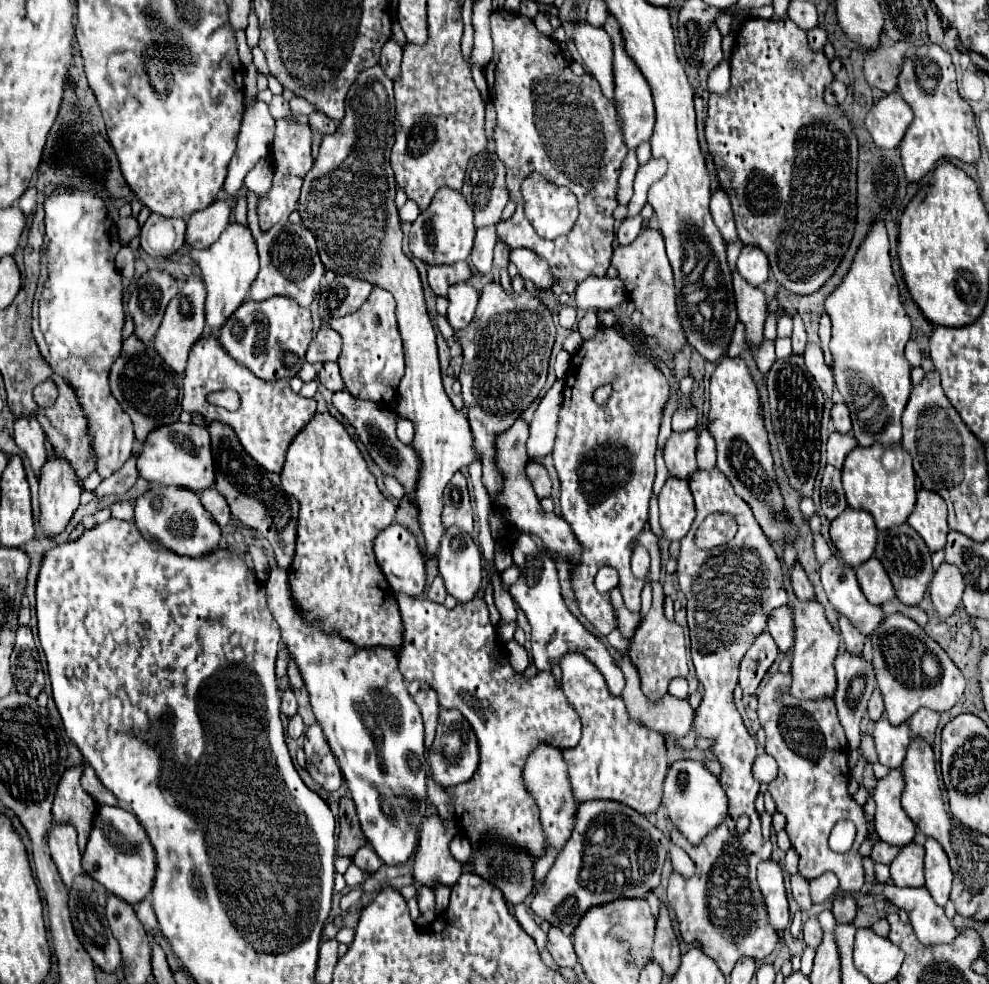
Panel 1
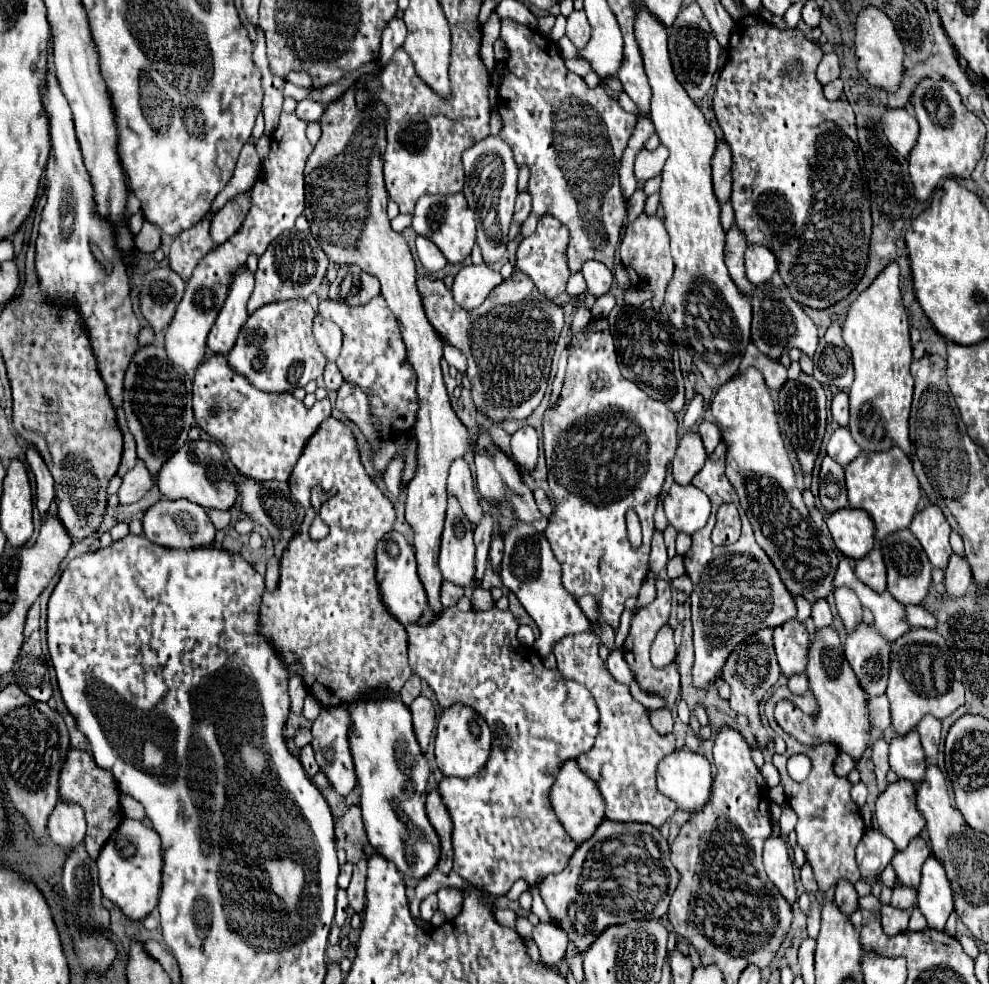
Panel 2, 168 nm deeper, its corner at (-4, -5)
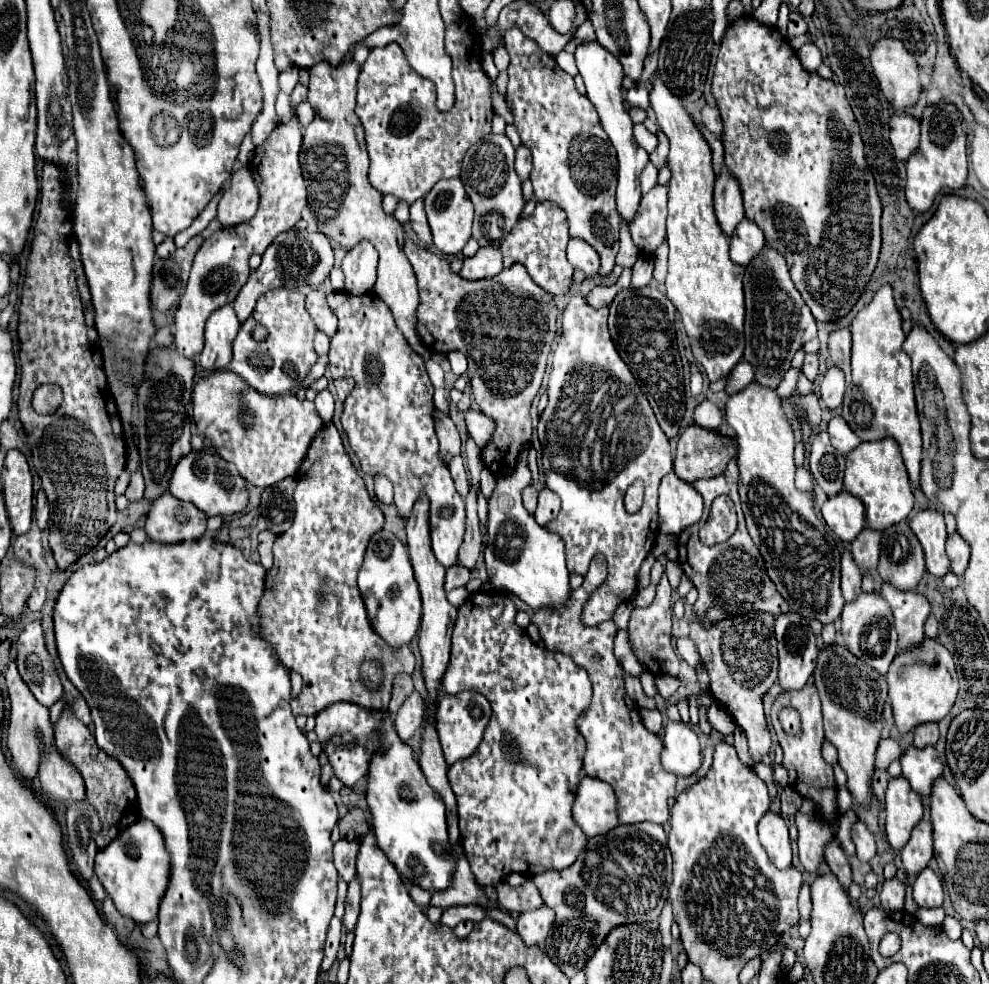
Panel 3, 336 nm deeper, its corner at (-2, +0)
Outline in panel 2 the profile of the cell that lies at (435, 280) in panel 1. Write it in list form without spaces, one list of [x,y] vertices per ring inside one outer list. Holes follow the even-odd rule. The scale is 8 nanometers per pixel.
[[[417,236],[417,256],[419,256],[421,264],[425,266],[425,270],[431,274],[437,274],[447,266],[447,260],[439,252],[439,248],[433,242],[427,242],[419,236]]]

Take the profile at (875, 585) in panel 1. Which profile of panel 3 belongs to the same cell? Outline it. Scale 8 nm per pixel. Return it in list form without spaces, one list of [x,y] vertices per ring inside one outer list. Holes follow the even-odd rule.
[[[865,527],[853,541],[851,541],[851,553],[853,559],[861,569],[875,571],[877,561],[879,561],[879,543],[881,543],[881,533]]]

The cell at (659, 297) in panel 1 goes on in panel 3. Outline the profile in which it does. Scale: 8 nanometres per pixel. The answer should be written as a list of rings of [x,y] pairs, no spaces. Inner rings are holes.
[[[655,185],[643,195],[637,217],[629,227],[631,237],[643,255],[653,255],[665,239],[667,221],[667,187]]]

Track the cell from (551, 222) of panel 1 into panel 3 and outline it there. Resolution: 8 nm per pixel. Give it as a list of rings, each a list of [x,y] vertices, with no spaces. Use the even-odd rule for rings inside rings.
[[[539,201],[535,211],[529,217],[523,217],[517,221],[517,225],[511,229],[511,233],[501,243],[503,255],[513,257],[515,261],[523,263],[529,271],[531,279],[543,287],[551,295],[565,295],[573,283],[573,265],[565,257],[565,247],[569,241],[567,233],[567,217],[561,211],[561,207],[553,201]]]

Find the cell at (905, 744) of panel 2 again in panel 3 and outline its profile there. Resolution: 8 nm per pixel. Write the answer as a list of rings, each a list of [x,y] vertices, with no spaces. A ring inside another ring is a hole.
[[[911,747],[903,753],[901,765],[903,777],[909,779],[913,791],[917,791],[921,797],[929,797],[933,783],[943,775],[943,763],[935,747]]]

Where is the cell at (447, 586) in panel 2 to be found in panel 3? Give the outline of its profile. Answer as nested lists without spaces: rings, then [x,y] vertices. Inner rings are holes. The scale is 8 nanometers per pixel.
[[[451,565],[447,569],[447,577],[445,577],[445,589],[451,591],[455,587],[461,587],[461,585],[467,585],[467,581],[471,579],[471,571],[463,565]]]

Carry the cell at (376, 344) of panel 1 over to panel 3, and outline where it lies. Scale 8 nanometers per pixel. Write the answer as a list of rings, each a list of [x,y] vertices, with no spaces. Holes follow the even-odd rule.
[[[335,291],[327,295],[327,303],[339,319],[339,329],[331,339],[329,349],[329,371],[331,375],[345,375],[355,379],[355,389],[347,395],[341,415],[341,425],[347,433],[349,445],[359,457],[363,473],[371,477],[383,475],[393,483],[393,505],[397,507],[397,517],[407,521],[413,505],[421,499],[421,495],[429,499],[431,549],[441,565],[453,565],[457,563],[457,551],[465,533],[465,503],[455,491],[447,465],[439,459],[439,443],[433,423],[433,385],[425,371],[425,363],[409,347],[393,321],[391,309],[375,293],[355,297],[345,291]]]

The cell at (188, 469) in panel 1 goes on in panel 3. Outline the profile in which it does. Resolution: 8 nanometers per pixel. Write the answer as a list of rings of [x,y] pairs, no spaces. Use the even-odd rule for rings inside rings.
[[[191,451],[189,457],[183,457],[177,463],[177,469],[173,473],[173,481],[169,485],[169,491],[177,499],[193,503],[207,517],[239,515],[249,505],[247,481],[237,473],[235,465],[227,463],[225,459],[221,459],[217,455],[211,455],[207,451]]]

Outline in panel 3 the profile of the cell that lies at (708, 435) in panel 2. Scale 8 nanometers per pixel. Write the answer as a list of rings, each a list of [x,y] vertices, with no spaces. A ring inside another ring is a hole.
[[[703,399],[695,409],[695,423],[707,429],[717,429],[723,419],[723,411],[709,399]]]

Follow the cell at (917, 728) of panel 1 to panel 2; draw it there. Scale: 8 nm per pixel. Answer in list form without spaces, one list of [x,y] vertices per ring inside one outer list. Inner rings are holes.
[[[931,714],[923,716],[923,720],[917,724],[917,732],[921,736],[921,746],[925,750],[925,756],[929,762],[935,762],[937,748],[939,748],[939,734],[941,734],[941,722],[933,718]]]

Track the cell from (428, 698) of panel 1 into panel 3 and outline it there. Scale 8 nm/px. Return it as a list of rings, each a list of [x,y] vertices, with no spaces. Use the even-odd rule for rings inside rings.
[[[413,691],[399,707],[393,721],[393,727],[401,737],[401,741],[409,741],[421,729],[423,715],[425,715],[425,699],[421,697],[419,691]]]

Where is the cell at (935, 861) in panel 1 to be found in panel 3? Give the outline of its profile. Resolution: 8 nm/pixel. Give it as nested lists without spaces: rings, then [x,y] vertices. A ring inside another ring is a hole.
[[[925,867],[913,883],[913,901],[919,907],[941,907],[943,905],[943,885],[931,867]]]

